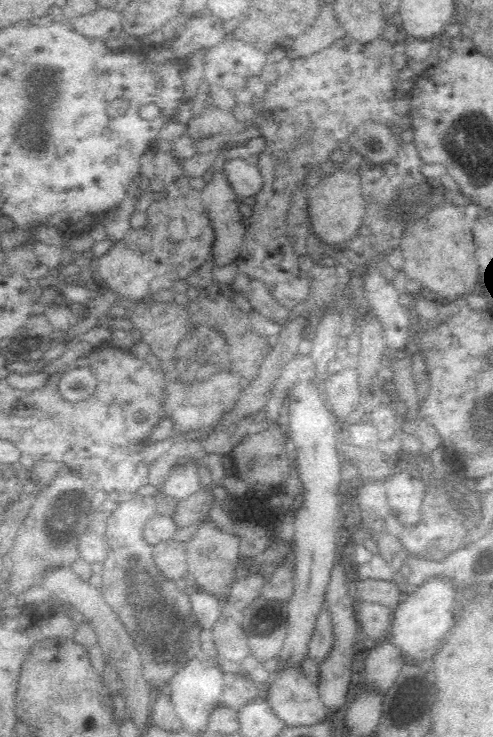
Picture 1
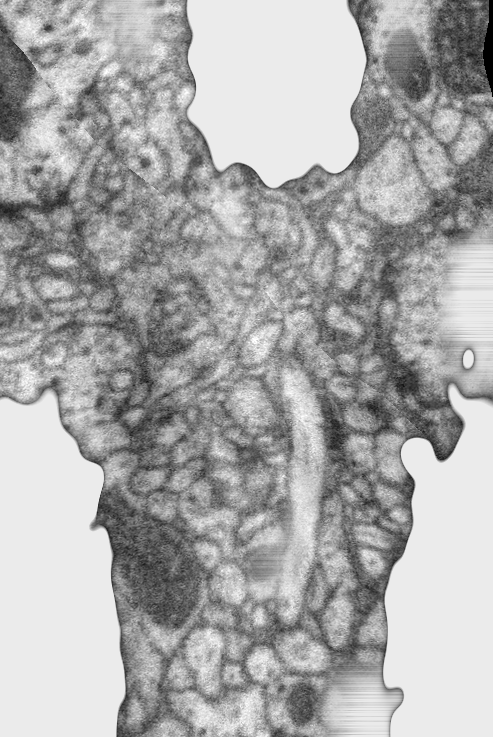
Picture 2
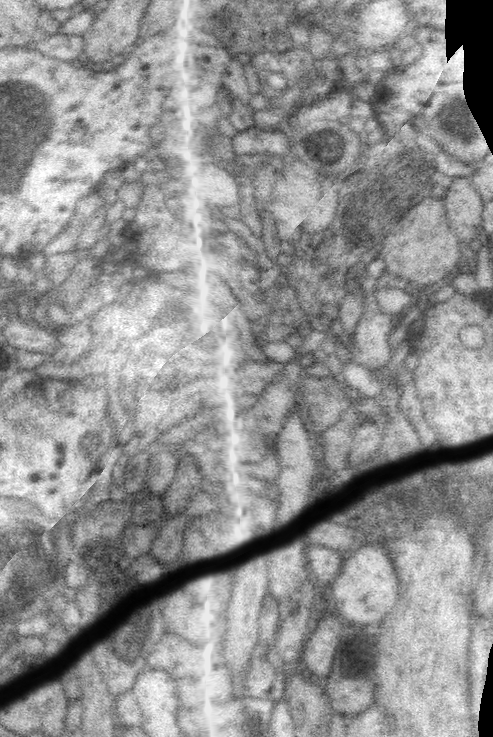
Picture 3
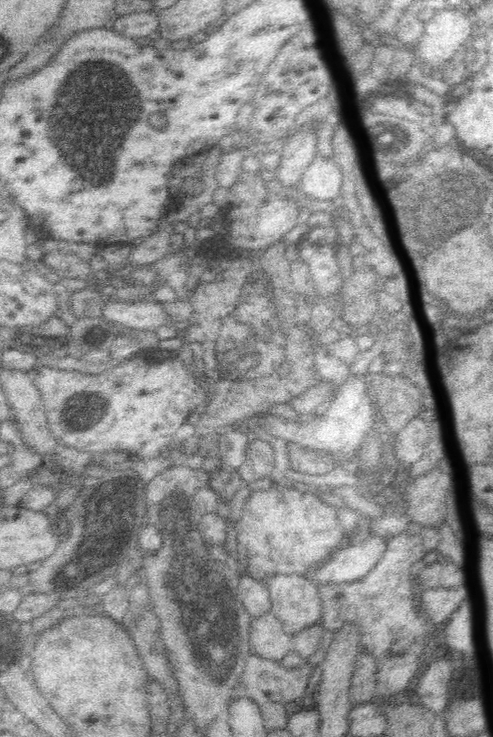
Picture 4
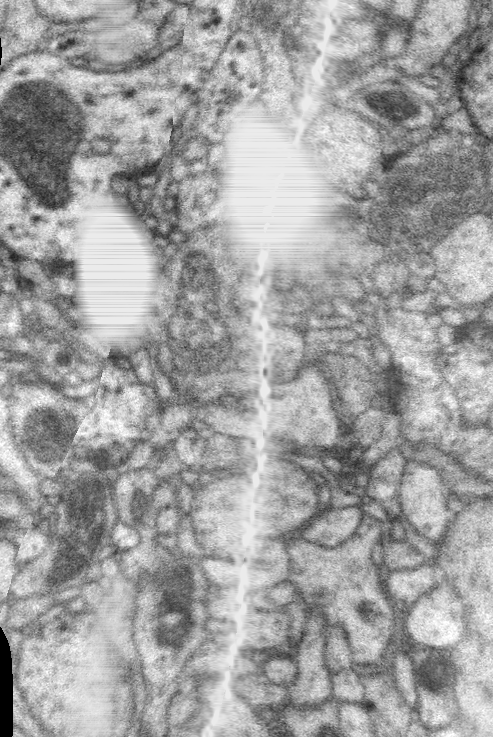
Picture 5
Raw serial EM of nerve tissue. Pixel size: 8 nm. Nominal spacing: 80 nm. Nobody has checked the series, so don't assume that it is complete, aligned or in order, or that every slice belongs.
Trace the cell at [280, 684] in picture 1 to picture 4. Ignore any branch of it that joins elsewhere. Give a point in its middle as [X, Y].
[366, 722]

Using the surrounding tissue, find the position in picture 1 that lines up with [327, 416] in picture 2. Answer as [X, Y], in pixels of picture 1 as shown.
[344, 468]

